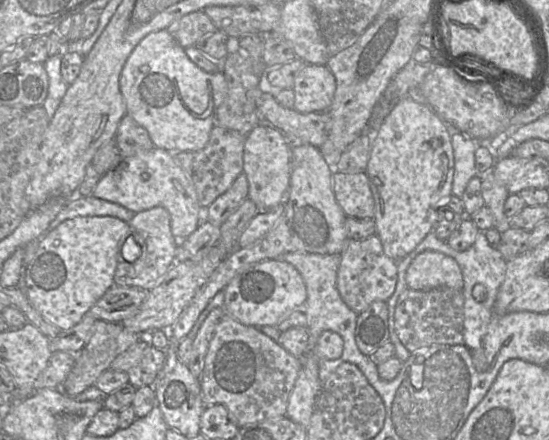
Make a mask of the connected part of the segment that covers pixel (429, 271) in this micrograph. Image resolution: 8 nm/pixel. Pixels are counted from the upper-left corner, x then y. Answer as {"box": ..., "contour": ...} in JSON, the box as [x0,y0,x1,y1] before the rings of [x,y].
{"box":[406,251,464,290],"contour":[[[424,251],[410,263],[406,285],[414,290],[463,290],[464,279],[459,264],[452,257],[436,251]]]}

